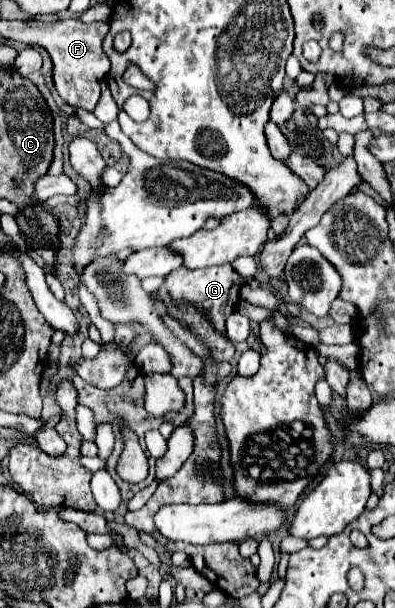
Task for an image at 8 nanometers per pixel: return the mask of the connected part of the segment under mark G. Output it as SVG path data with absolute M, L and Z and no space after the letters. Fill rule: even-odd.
M218 265L218 267L206 267L206 269L176 269L172 271L166 281L160 285L160 289L156 289L154 293L150 293L150 299L154 301L156 307L180 307L180 305L190 305L196 307L200 311L206 313L206 317L210 319L210 323L214 325L214 331L220 333L222 337L226 337L226 329L224 329L224 321L230 313L234 313L234 307L238 303L236 293L240 291L240 287L244 285L244 279L238 277L238 273L230 267L230 265Z

